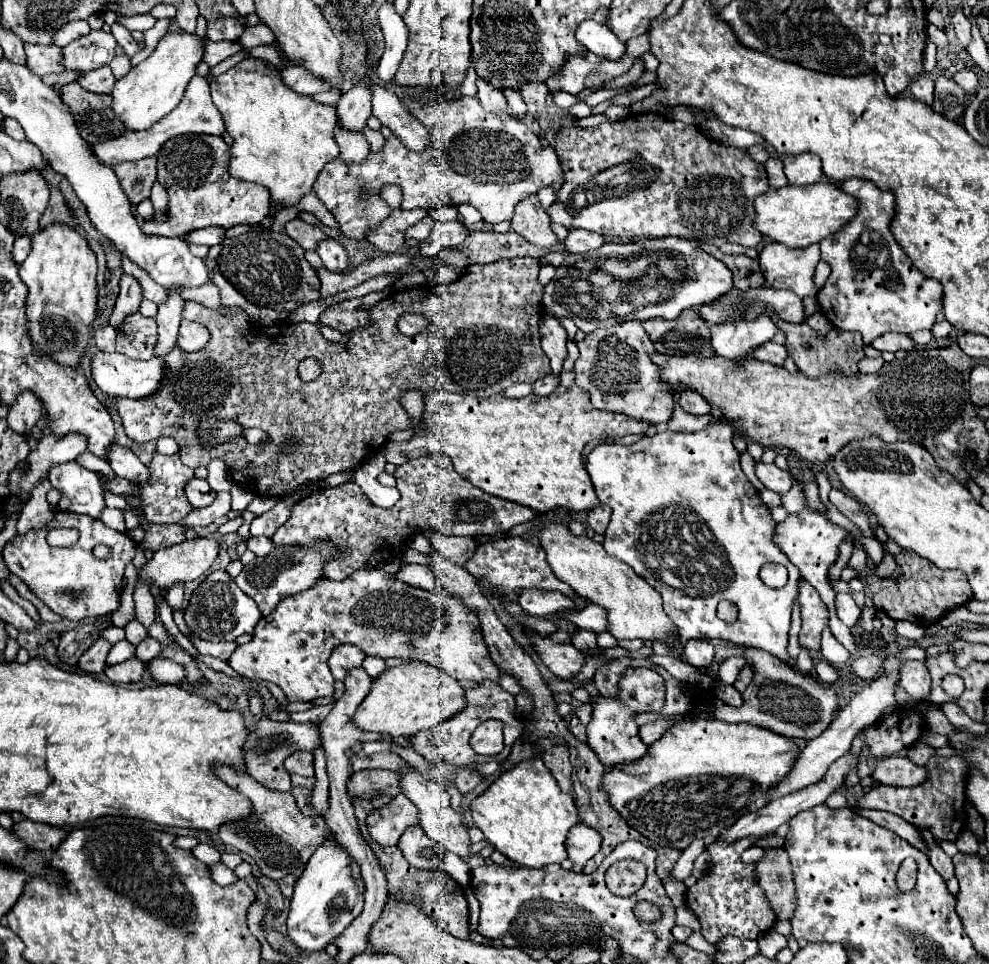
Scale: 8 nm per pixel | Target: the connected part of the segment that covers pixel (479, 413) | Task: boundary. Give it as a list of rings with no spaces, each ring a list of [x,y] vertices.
[[[573,340],[567,342],[567,350],[569,354],[561,370],[561,384],[545,398],[531,394],[515,400],[505,394],[495,394],[479,400],[463,394],[447,394],[445,390],[427,394],[423,428],[411,440],[389,442],[385,446],[387,462],[399,466],[405,460],[429,452],[445,452],[457,474],[487,494],[499,494],[499,498],[529,506],[543,514],[555,506],[575,512],[591,510],[599,500],[595,498],[595,490],[583,464],[585,444],[599,440],[603,434],[613,438],[645,434],[649,424],[627,418],[625,414],[597,410],[589,396],[575,384],[573,364],[579,350]]]

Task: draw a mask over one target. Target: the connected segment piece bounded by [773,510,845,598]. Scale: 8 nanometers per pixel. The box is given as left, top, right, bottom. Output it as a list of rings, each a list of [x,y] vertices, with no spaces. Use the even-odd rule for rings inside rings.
[[[799,510],[795,514],[789,514],[783,522],[775,526],[775,532],[773,532],[773,544],[777,544],[781,552],[787,554],[787,558],[799,568],[801,576],[819,592],[821,598],[829,596],[829,584],[825,576],[827,576],[827,570],[837,560],[837,550],[843,538],[845,538],[843,528],[831,524],[823,514],[811,512],[811,510]]]

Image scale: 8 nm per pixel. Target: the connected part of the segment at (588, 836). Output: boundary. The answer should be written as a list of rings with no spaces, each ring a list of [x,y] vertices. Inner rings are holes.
[[[579,822],[579,826],[571,828],[565,848],[567,848],[567,860],[571,864],[583,866],[587,860],[591,860],[599,852],[601,838],[595,830],[591,830],[589,826],[583,826],[583,822]]]

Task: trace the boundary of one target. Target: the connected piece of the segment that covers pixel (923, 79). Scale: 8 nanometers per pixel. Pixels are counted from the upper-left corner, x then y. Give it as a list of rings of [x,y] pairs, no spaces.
[[[919,76],[913,78],[913,82],[909,84],[909,90],[913,94],[913,98],[925,102],[927,106],[931,106],[931,98],[933,98],[933,80],[929,76]]]

